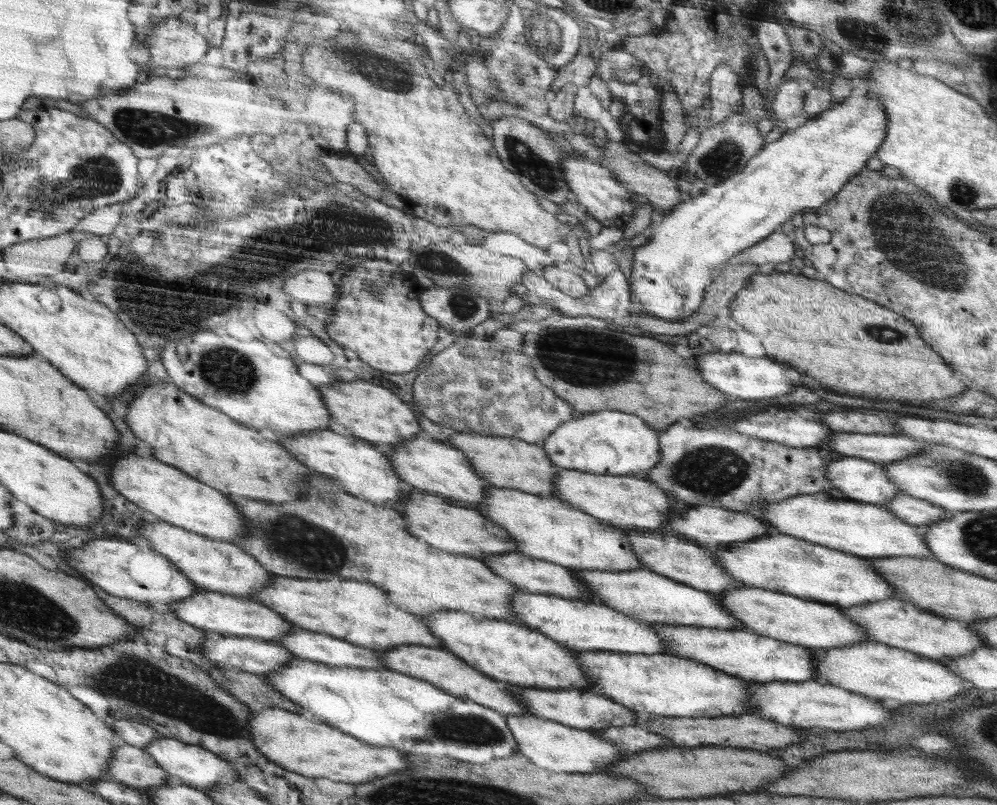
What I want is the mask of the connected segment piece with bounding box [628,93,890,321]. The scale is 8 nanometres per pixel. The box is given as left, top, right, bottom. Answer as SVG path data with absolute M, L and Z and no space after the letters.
M858 93L850 94L843 101L836 102L830 110L783 133L778 140L765 144L738 174L704 191L691 194L691 198L664 213L660 224L652 222L652 234L648 242L636 248L632 254L632 272L628 278L631 297L639 300L640 306L646 308L648 313L664 320L682 321L694 315L703 303L704 278L710 276L714 268L724 268L724 263L731 261L738 253L780 230L782 224L794 214L817 209L830 202L877 154L879 145L885 142L889 124L880 99Z

